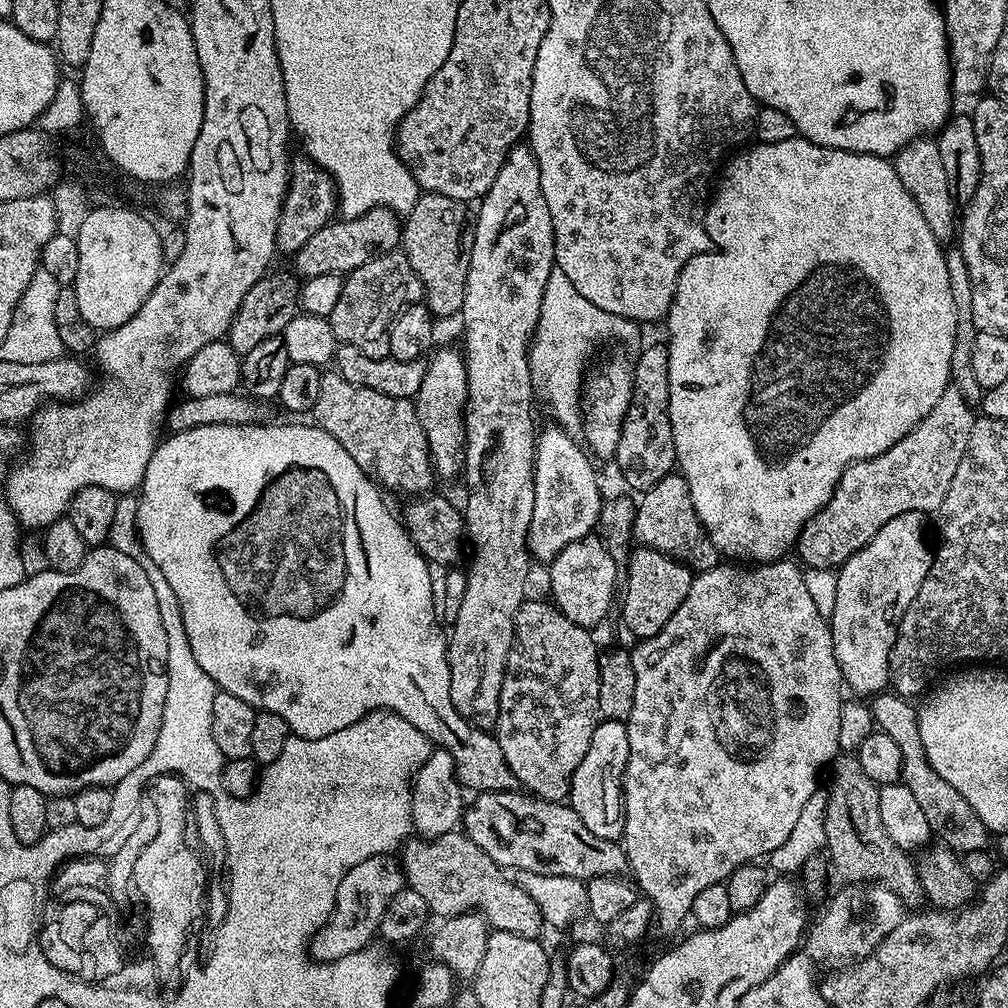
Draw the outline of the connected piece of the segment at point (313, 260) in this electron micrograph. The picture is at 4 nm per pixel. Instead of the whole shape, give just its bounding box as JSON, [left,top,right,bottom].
[294,208,402,278]

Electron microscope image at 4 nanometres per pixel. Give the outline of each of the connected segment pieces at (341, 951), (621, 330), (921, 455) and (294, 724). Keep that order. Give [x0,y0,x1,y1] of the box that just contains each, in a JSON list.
[[311,854,405,962],[528,270,638,430],[794,386,977,569],[138,422,517,794]]

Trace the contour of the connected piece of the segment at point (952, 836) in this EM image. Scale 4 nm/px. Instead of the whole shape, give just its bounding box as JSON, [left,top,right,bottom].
[870,690,990,856]

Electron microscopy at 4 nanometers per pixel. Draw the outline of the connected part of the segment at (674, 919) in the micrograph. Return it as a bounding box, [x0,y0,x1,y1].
[622,558,842,932]

